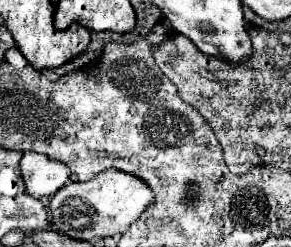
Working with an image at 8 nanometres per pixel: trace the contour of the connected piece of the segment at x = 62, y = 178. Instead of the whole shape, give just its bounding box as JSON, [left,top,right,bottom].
[19,153,69,199]

